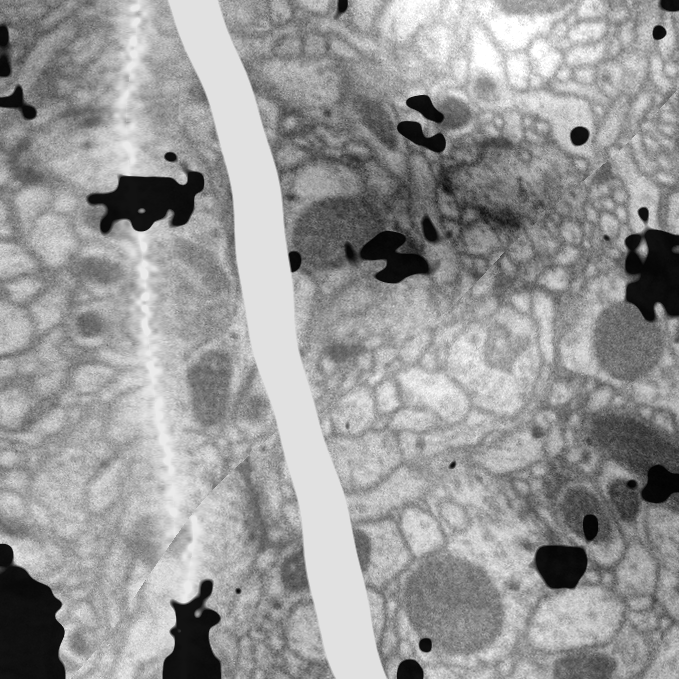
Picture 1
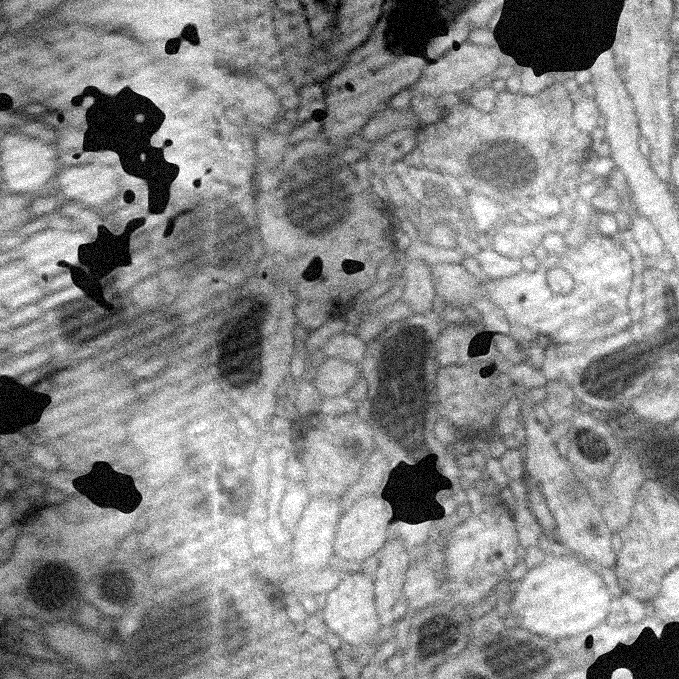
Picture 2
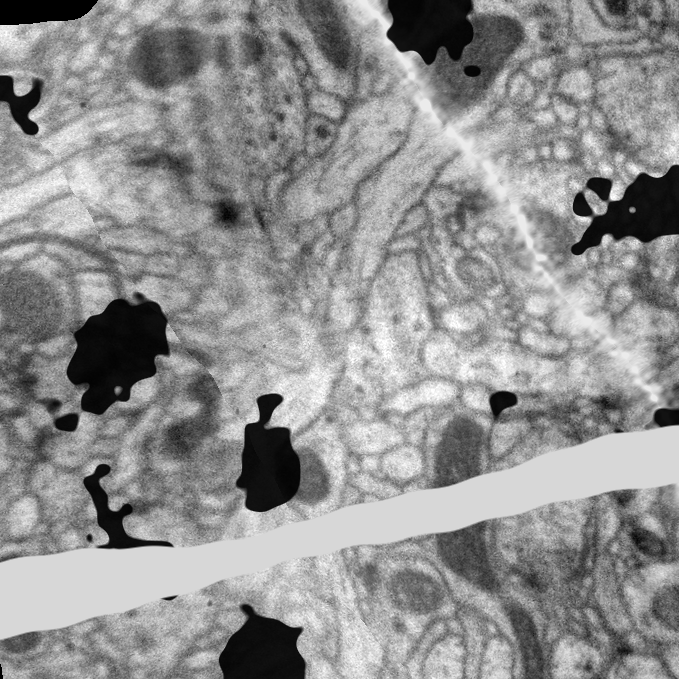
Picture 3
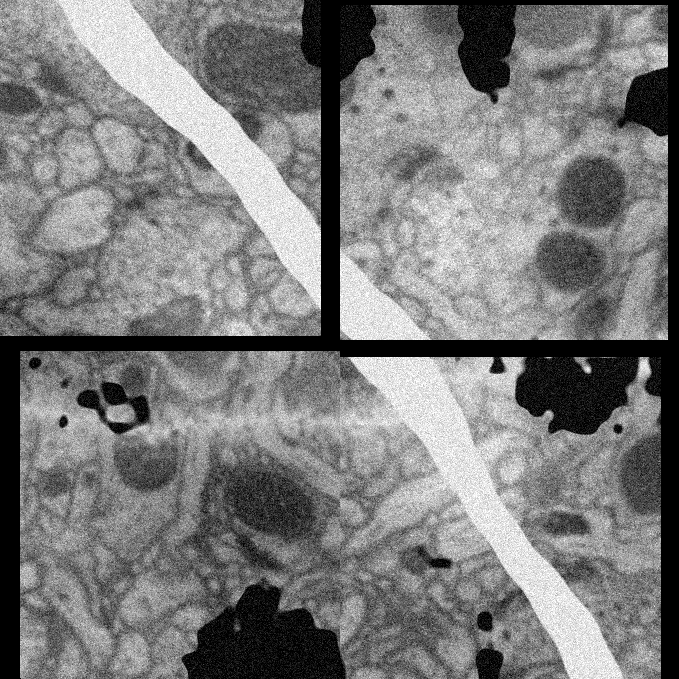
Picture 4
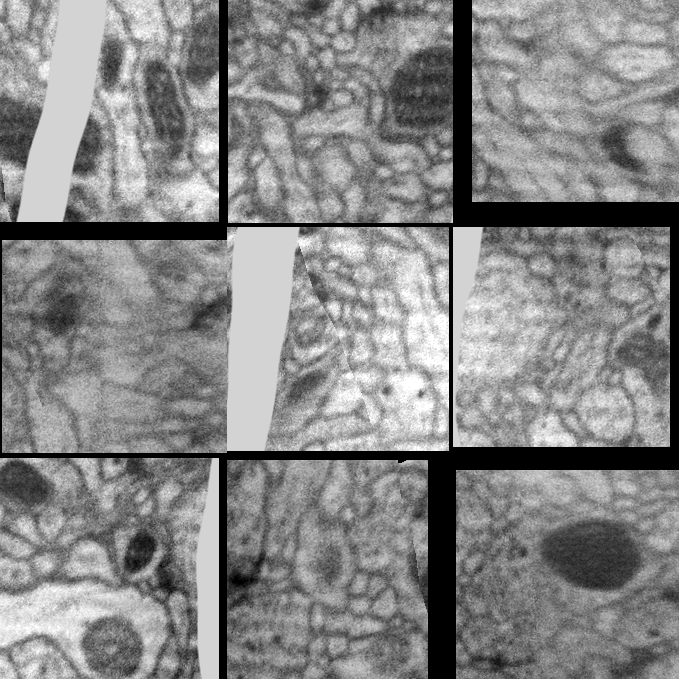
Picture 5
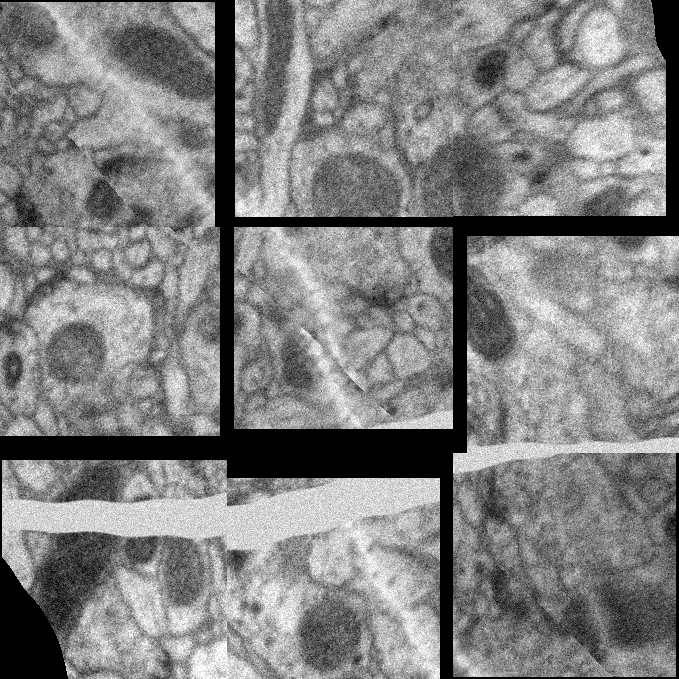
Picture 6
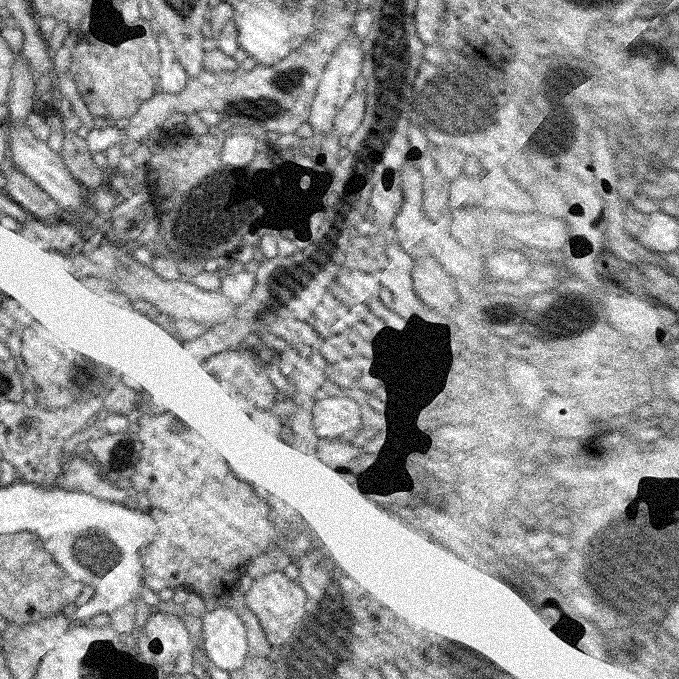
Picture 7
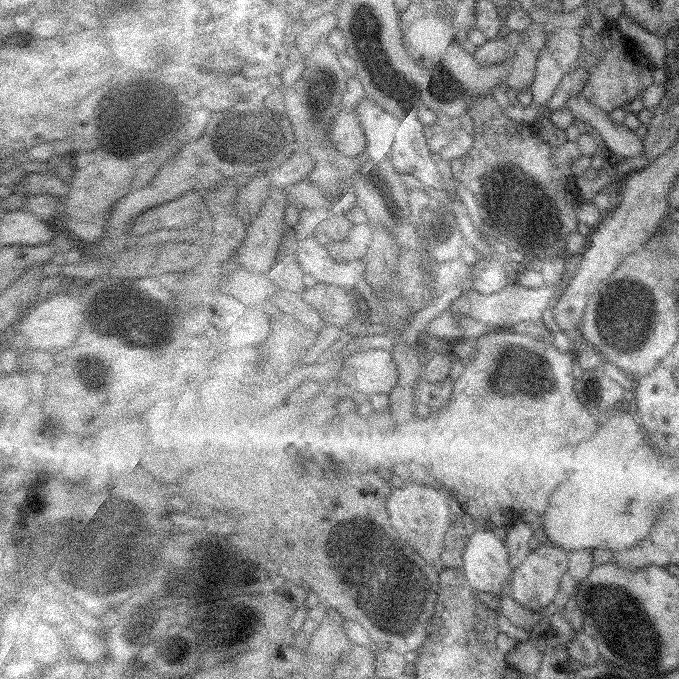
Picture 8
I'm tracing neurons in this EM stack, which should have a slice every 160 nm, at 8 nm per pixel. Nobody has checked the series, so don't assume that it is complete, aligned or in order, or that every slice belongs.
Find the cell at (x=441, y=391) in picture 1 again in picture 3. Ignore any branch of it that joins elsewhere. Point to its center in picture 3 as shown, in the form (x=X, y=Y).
(x=366, y=438)

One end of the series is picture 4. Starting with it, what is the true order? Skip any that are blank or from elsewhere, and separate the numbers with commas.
4, 8, 7, 5, 3, 2, 6, 1

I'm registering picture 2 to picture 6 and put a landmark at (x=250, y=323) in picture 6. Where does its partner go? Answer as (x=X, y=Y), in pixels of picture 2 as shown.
(x=441, y=342)

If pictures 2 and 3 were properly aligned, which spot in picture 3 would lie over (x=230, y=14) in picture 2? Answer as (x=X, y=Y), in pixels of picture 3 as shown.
(x=263, y=119)

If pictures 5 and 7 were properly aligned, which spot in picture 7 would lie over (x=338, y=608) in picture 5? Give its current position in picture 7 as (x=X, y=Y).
(x=183, y=35)

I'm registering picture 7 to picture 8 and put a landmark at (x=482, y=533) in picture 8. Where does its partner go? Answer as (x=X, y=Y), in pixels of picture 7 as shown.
(x=222, y=610)

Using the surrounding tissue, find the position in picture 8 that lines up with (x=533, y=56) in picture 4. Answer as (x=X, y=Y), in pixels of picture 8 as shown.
(x=134, y=494)

